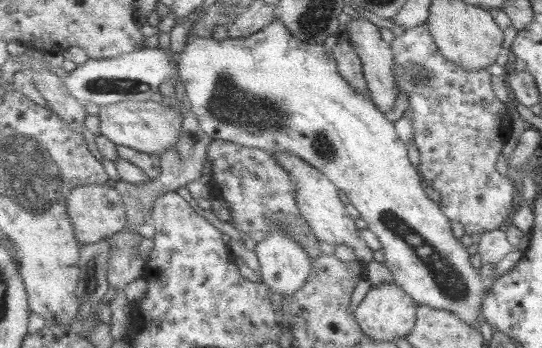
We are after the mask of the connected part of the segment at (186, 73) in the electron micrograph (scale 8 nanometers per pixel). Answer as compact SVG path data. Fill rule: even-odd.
M275 16L268 25L248 37L224 42L198 36L189 39L178 59L173 57L171 51L159 47L144 48L103 60L90 58L83 66L77 65L73 71L67 72L62 79L68 93L79 102L92 102L104 107L128 100L157 98L157 88L165 82L171 82L174 86L176 76L179 76L192 105L191 112L198 116L205 134L214 139L254 147L269 155L275 151L291 153L302 158L307 165L314 166L337 191L345 193L349 204L366 223L366 229L376 236L385 259L384 266L400 290L406 292L416 305L452 312L472 329L479 328L476 318L486 281L481 281L479 270L469 263L466 248L451 234L451 222L441 213L438 203L425 196L423 183L416 169L408 162L407 145L399 140L385 115L367 97L352 90L337 72L332 53L326 53L322 44L299 40Z

